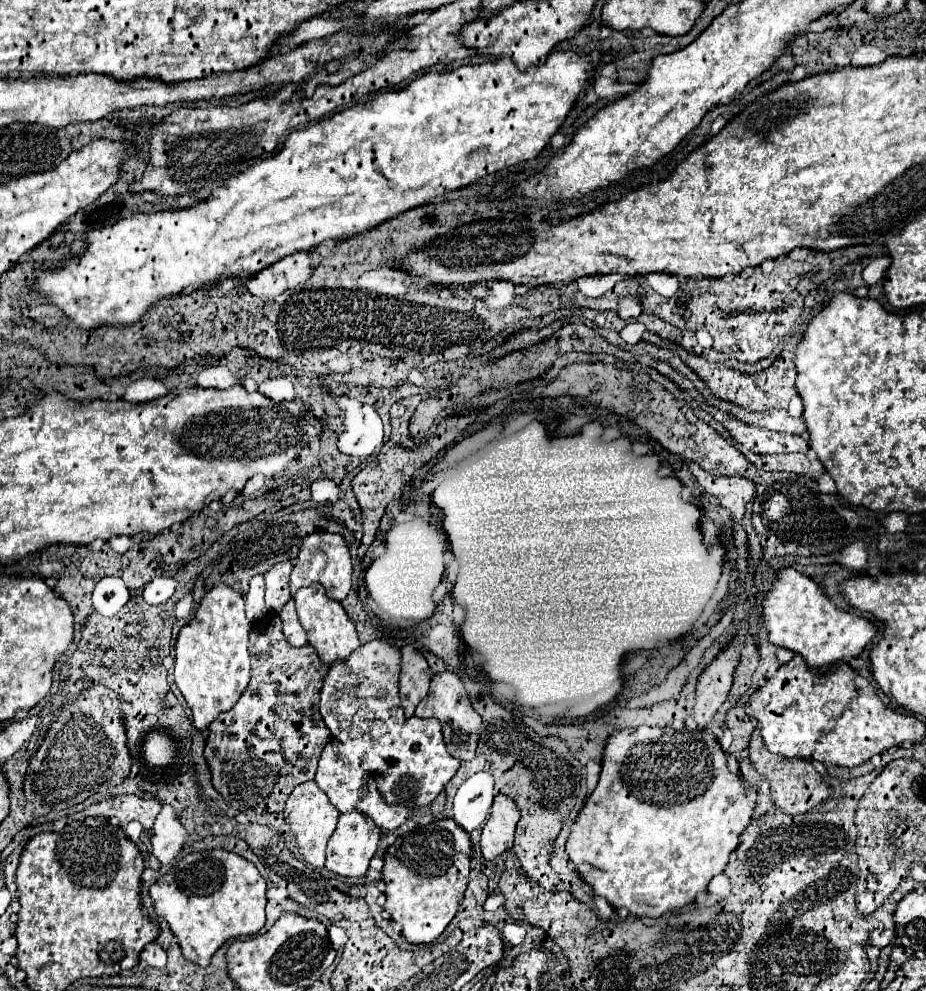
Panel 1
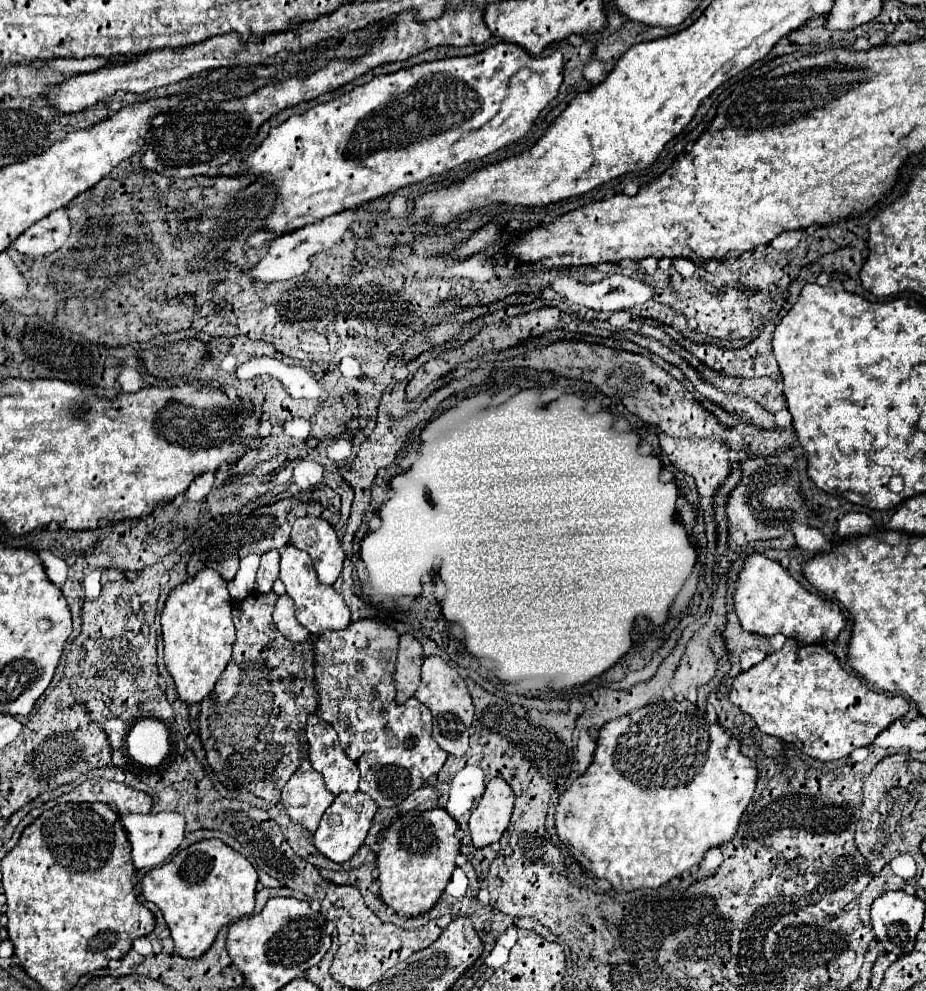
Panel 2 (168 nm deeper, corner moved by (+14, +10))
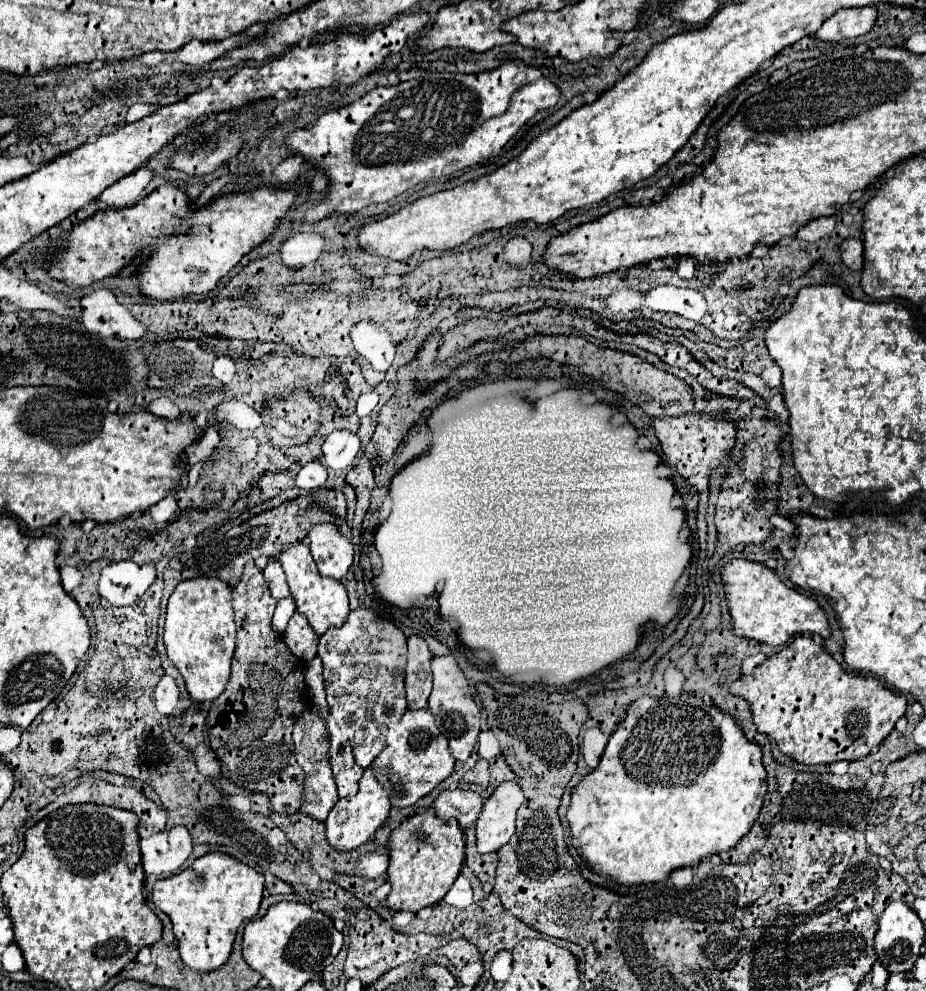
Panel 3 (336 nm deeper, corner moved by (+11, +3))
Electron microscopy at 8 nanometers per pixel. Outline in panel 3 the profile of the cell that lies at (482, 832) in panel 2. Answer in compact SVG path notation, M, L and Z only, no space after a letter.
M501 782L485 800L483 812L477 820L477 850L481 854L497 852L515 834L515 814L525 796L519 784Z

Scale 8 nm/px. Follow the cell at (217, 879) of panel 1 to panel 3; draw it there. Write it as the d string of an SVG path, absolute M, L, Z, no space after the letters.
M209 852L197 858L191 868L155 882L151 900L171 918L181 958L191 970L217 970L229 960L239 926L259 912L263 880L263 874L237 858L223 852Z

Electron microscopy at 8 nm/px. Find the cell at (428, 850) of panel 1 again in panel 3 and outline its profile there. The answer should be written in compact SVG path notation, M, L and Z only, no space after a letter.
M427 808L393 830L389 838L389 858L387 880L391 878L391 892L387 906L393 910L419 912L421 908L437 904L459 876L461 862L465 860L463 830L457 820L441 820L433 808Z

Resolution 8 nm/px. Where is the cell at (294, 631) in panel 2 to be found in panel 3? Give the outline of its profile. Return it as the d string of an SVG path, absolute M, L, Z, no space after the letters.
M299 612L293 614L293 618L289 620L289 626L283 634L283 640L287 644L287 648L303 660L311 660L317 656L317 644L319 644L319 636L313 632L313 628L309 626L307 618Z

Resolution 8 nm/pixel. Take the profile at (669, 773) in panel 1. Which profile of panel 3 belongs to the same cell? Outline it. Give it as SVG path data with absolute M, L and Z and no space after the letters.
M681 692L679 696L659 696L659 698L643 696L643 698L637 698L633 704L629 704L623 722L609 738L609 744L601 756L599 766L573 788L571 804L567 810L567 820L573 832L571 842L595 872L609 876L619 884L633 886L633 884L663 882L675 868L695 866L701 858L731 850L751 830L763 806L765 794L767 794L767 772L761 762L761 748L745 738L741 726L735 722L731 714L719 710L717 706L707 706L699 696L687 694L687 692Z

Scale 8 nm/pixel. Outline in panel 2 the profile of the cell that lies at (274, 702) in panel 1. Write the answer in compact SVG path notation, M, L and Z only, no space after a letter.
M252 593L244 601L234 603L232 617L236 625L236 643L232 649L232 659L218 679L214 693L200 703L200 741L206 751L206 763L212 767L216 779L226 789L246 789L256 797L270 803L280 801L280 789L290 779L290 775L300 767L308 745L302 745L302 733L306 731L308 715L316 713L316 689L314 689L314 639L302 643L286 641L286 637L272 623L272 611L278 595L276 593Z

